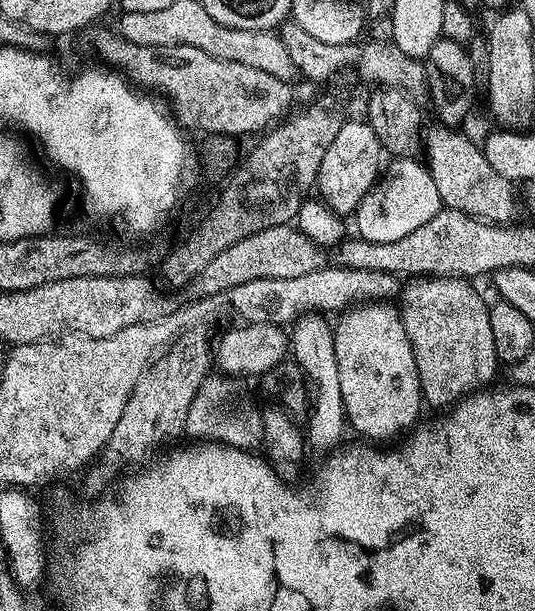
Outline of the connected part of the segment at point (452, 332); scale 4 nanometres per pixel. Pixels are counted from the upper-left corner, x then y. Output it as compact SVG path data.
M450 273L437 277L414 277L400 291L400 314L408 341L416 361L418 376L422 382L422 393L427 400L450 399L454 401L463 393L482 389L500 368L500 359L494 353L494 325L492 315L486 312L486 303L474 292L473 282Z

